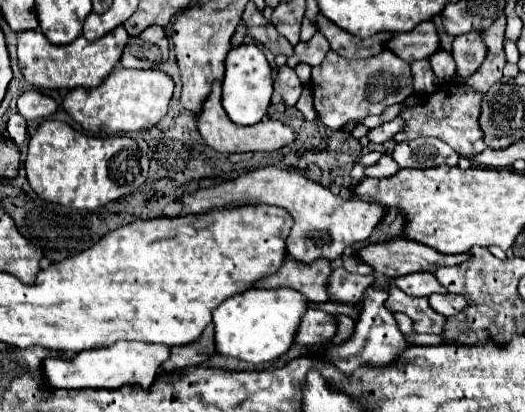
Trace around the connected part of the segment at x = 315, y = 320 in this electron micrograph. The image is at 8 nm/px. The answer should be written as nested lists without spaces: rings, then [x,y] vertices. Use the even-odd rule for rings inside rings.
[[[306,310],[300,320],[300,330],[296,330],[296,344],[314,346],[328,342],[336,332],[336,322],[322,310]]]

